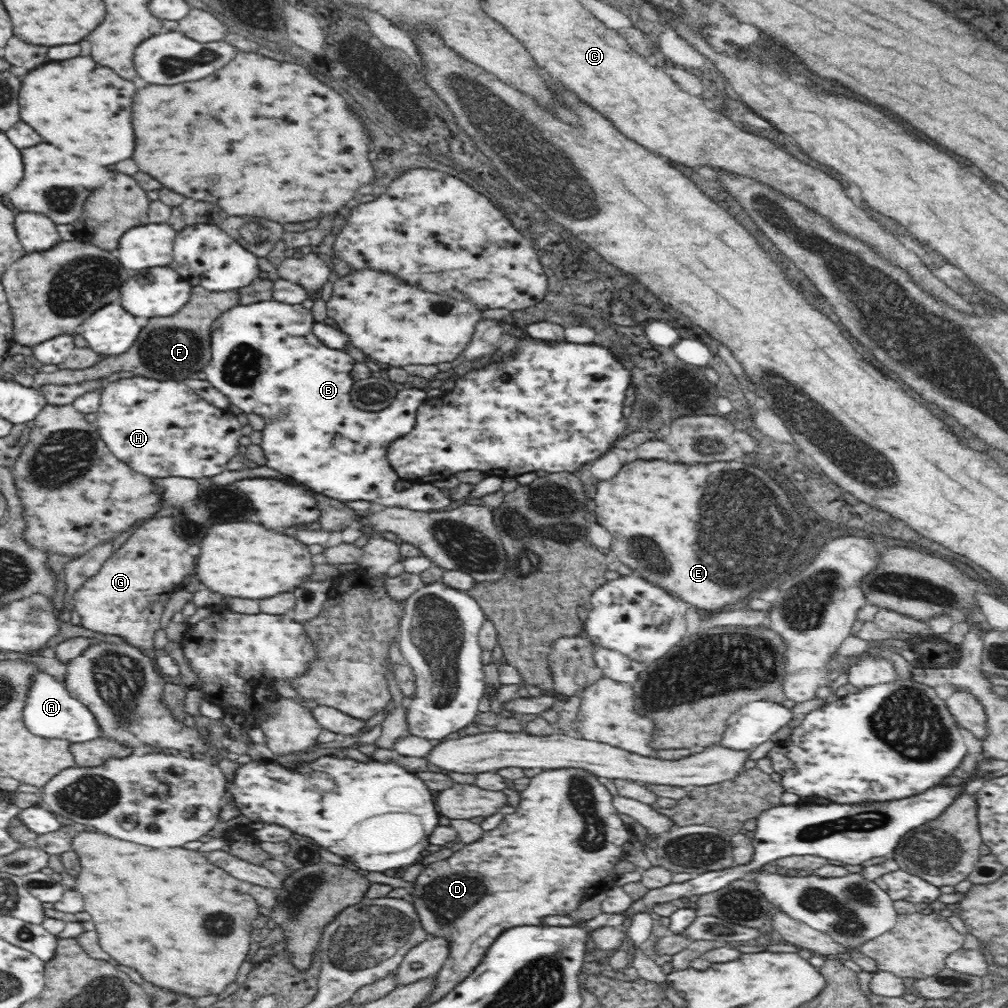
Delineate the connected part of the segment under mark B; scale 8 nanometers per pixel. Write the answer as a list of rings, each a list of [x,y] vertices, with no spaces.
[[[274,299],[266,300],[264,302],[254,302],[254,304],[236,306],[232,310],[226,310],[223,312],[214,322],[211,324],[211,342],[210,342],[210,362],[203,368],[206,372],[206,380],[212,383],[212,387],[220,391],[220,393],[226,395],[230,399],[230,404],[243,410],[244,413],[254,413],[264,419],[263,441],[261,442],[262,451],[266,456],[267,466],[276,470],[278,473],[283,474],[284,477],[293,478],[294,480],[309,486],[315,492],[323,494],[324,496],[335,498],[342,502],[350,502],[353,500],[368,500],[368,502],[374,502],[374,504],[382,504],[386,507],[404,507],[406,509],[415,510],[418,512],[428,511],[444,511],[444,508],[448,508],[452,504],[451,497],[442,494],[442,491],[434,486],[431,482],[413,482],[410,488],[403,488],[403,490],[397,490],[396,482],[398,482],[398,476],[392,469],[391,463],[388,461],[386,450],[388,446],[396,440],[396,438],[402,438],[406,434],[411,433],[416,423],[416,412],[418,412],[418,406],[428,398],[426,391],[416,390],[416,388],[403,389],[398,391],[396,398],[398,398],[398,404],[391,404],[386,406],[383,410],[378,412],[365,412],[359,410],[352,405],[350,399],[350,390],[353,386],[352,377],[350,372],[353,370],[354,358],[350,357],[342,350],[336,350],[334,348],[328,348],[325,344],[320,342],[319,338],[313,333],[313,326],[315,325],[314,317],[310,313],[310,309],[304,308],[302,303],[300,304],[284,304],[284,302],[278,302]]]

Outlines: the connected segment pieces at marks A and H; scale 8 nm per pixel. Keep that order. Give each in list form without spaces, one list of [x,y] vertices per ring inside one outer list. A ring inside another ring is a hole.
[[[43,671],[34,675],[34,684],[31,685],[27,704],[23,708],[23,721],[27,729],[37,737],[64,739],[71,743],[100,738],[95,714],[68,692],[64,682]]]
[[[136,376],[121,378],[107,383],[101,390],[101,404],[96,412],[95,428],[109,448],[109,453],[124,462],[132,471],[146,477],[204,479],[215,477],[227,470],[227,465],[236,456],[238,439],[242,437],[242,424],[228,409],[220,409],[195,394],[184,381],[163,380],[154,377]]]

